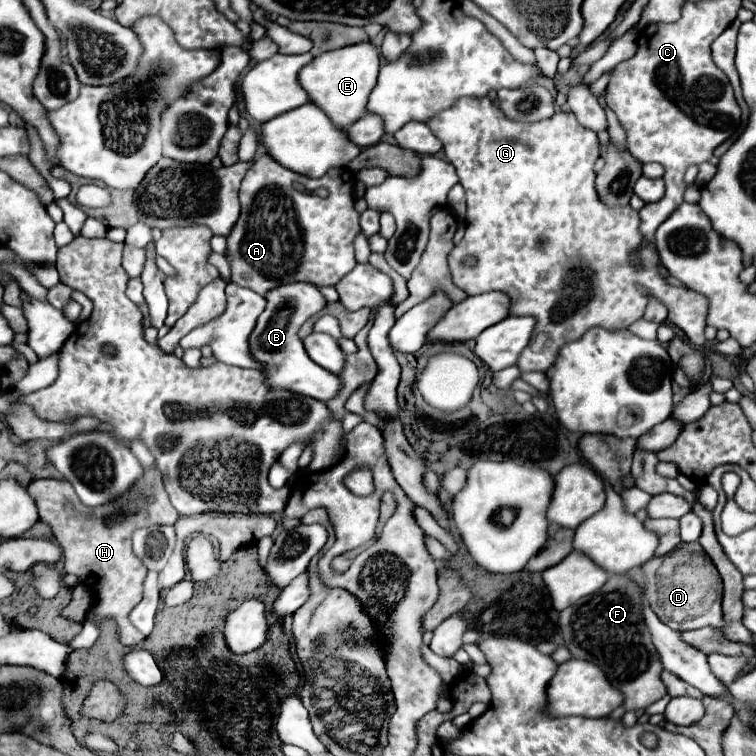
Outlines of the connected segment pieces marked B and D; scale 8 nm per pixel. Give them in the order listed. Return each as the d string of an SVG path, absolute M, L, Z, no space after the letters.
M285 283L281 287L275 287L273 291L267 291L265 299L267 307L257 319L257 327L251 335L251 349L255 349L255 357L259 359L259 363L267 367L265 377L269 385L285 387L293 393L301 393L323 403L335 399L343 389L339 375L333 375L313 363L303 347L303 341L297 337L301 325L327 305L319 287L313 283Z
M681 543L673 553L663 555L663 557L655 557L653 563L643 567L645 579L647 579L647 599L651 609L655 611L655 615L669 625L675 631L689 631L689 629L697 629L697 627L711 626L713 628L720 628L723 625L723 584L722 579L717 573L713 561L709 559L709 555L705 555L703 547L699 543Z

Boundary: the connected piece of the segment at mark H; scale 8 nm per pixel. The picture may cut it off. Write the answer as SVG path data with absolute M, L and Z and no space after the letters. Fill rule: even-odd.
M157 465L145 469L141 479L121 497L115 497L99 507L85 507L77 499L71 483L65 479L35 479L29 483L27 489L33 499L37 499L41 521L51 527L57 543L63 549L65 573L74 574L97 589L93 612L90 618L83 621L79 637L74 637L69 645L73 650L91 648L99 638L99 629L94 623L103 617L115 617L121 637L127 639L121 643L139 645L143 637L131 625L129 613L143 599L143 581L147 571L133 555L129 539L137 527L175 523L175 507L167 497L167 491L163 487L163 475Z

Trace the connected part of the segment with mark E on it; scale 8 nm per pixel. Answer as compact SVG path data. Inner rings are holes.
M365 41L333 49L315 57L299 73L299 83L303 85L303 89L307 89L311 101L317 103L337 125L349 127L367 113L367 99L377 83L379 67L381 67L381 53L371 41Z

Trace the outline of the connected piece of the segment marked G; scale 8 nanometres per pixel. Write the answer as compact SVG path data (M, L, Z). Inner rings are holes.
M487 97L485 99L463 99L461 103L457 103L457 107L449 109L449 111L441 111L441 115L435 117L435 119L431 119L427 125L441 139L443 149L445 149L445 157L457 169L459 183L463 185L465 195L467 195L467 217L465 217L467 231L465 231L465 237L461 239L461 243L457 243L453 247L453 251L449 253L449 267L451 267L453 283L457 287L461 287L467 295L479 295L479 293L487 293L487 291L503 291L503 293L511 295L511 303L513 303L511 305L511 315L533 315L537 319L537 325L535 325L535 331L533 331L533 339L523 349L523 353L519 355L519 361L517 361L517 365L519 365L521 371L547 371L553 365L559 347L565 345L567 341L579 339L591 327L627 329L633 321L637 321L637 319L643 317L647 297L663 299L663 303L669 309L667 321L673 323L673 325L677 325L679 329L683 329L692 346L702 349L705 348L707 342L705 341L703 331L705 331L705 309L709 309L709 299L705 295L697 293L697 291L669 285L665 281L665 277L659 275L661 261L659 261L659 253L657 253L657 249L653 245L647 245L645 249L641 249L641 259L645 263L645 267L641 271L637 271L637 269L633 269L629 265L629 251L635 249L635 247L639 247L641 241L643 241L643 235L639 231L639 213L631 205L605 205L605 203L601 203L601 199L597 195L597 189L595 189L595 173L593 173L593 165L599 159L599 139L597 139L597 135L591 129L581 127L579 121L575 119L575 115L571 111L559 111L553 117L543 119L543 121L537 121L537 123L517 123L517 121L507 119L501 113L501 109L495 107ZM467 257L473 257L475 259L475 265L473 267L467 267L465 265L465 259ZM569 297L589 297L589 299L585 299L585 301L573 301Z

